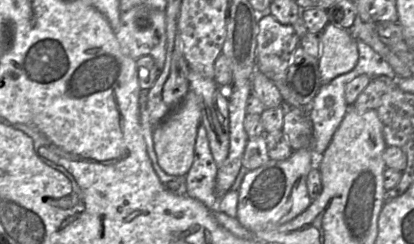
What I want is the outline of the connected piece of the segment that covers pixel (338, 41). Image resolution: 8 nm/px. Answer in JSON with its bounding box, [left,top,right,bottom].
[319,23,358,86]

